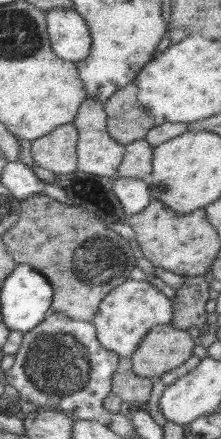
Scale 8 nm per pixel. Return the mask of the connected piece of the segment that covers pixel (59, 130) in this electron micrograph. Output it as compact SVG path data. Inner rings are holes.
M73 123L57 126L53 132L31 141L34 163L55 174L77 172L79 133Z

